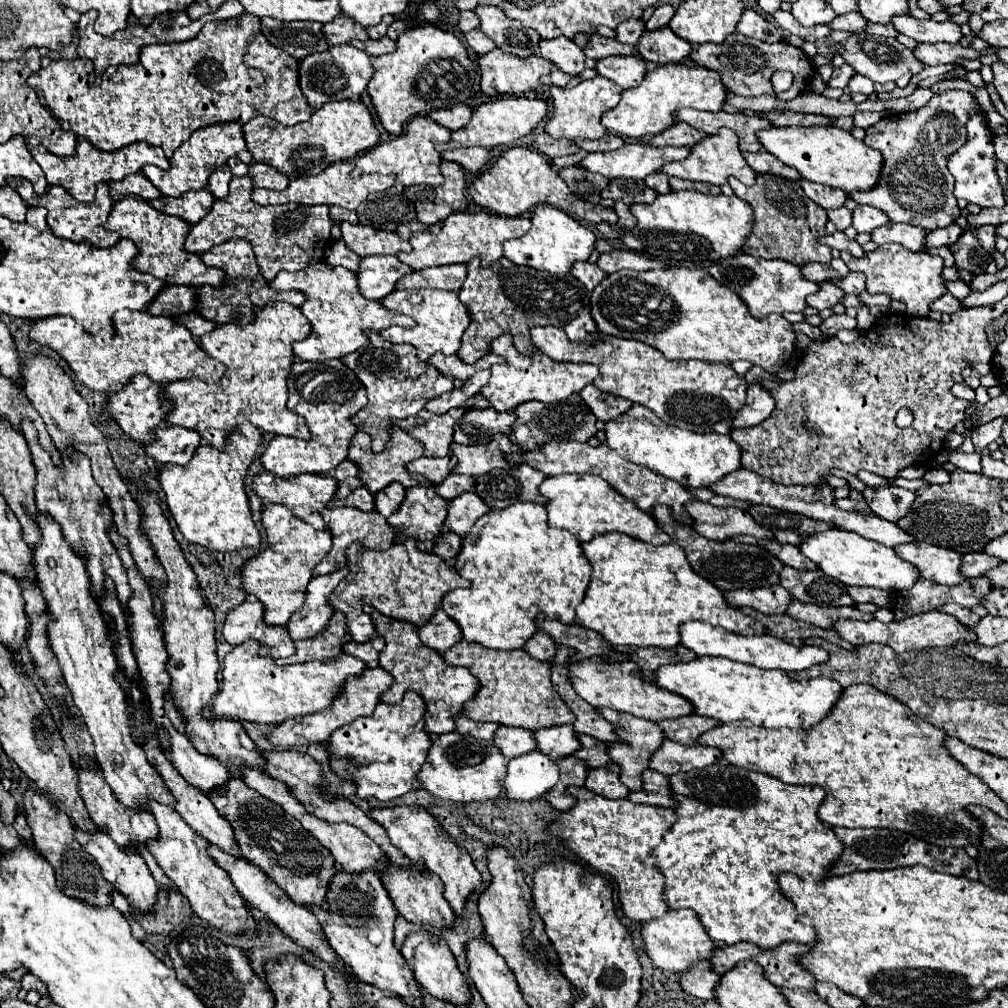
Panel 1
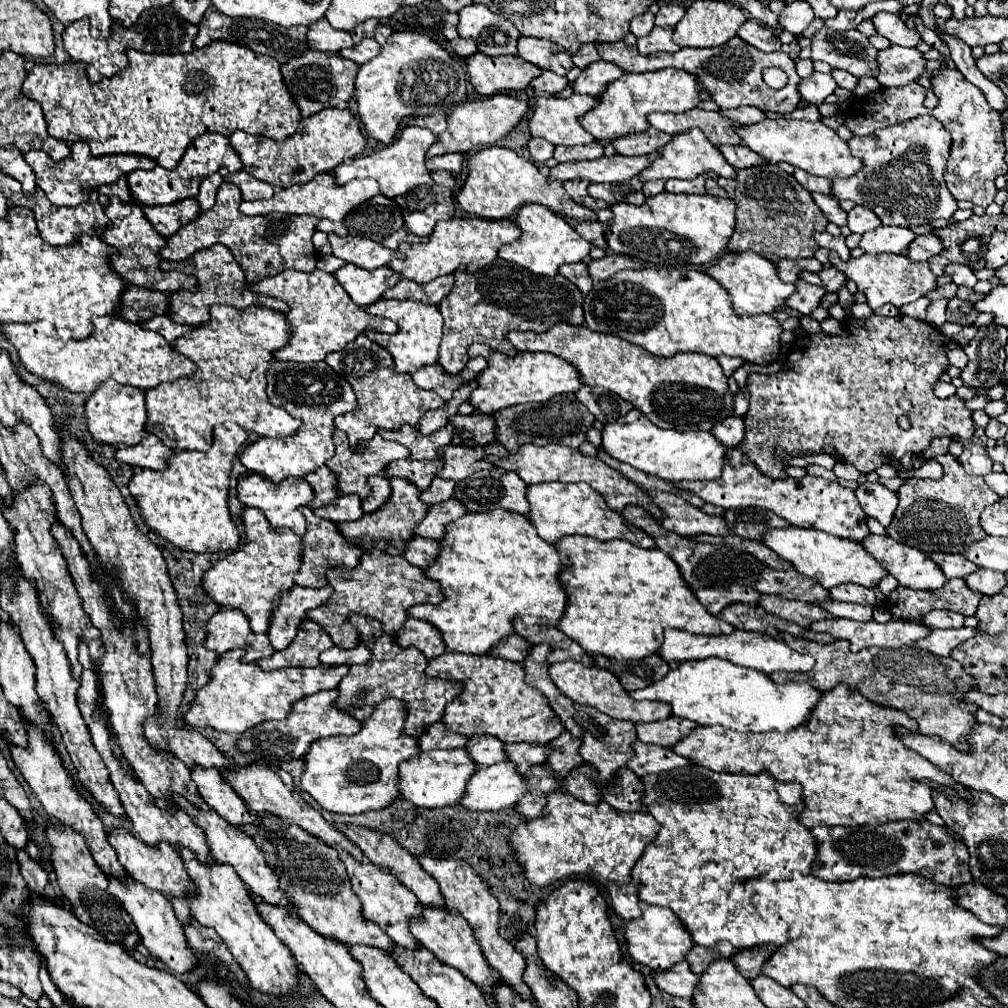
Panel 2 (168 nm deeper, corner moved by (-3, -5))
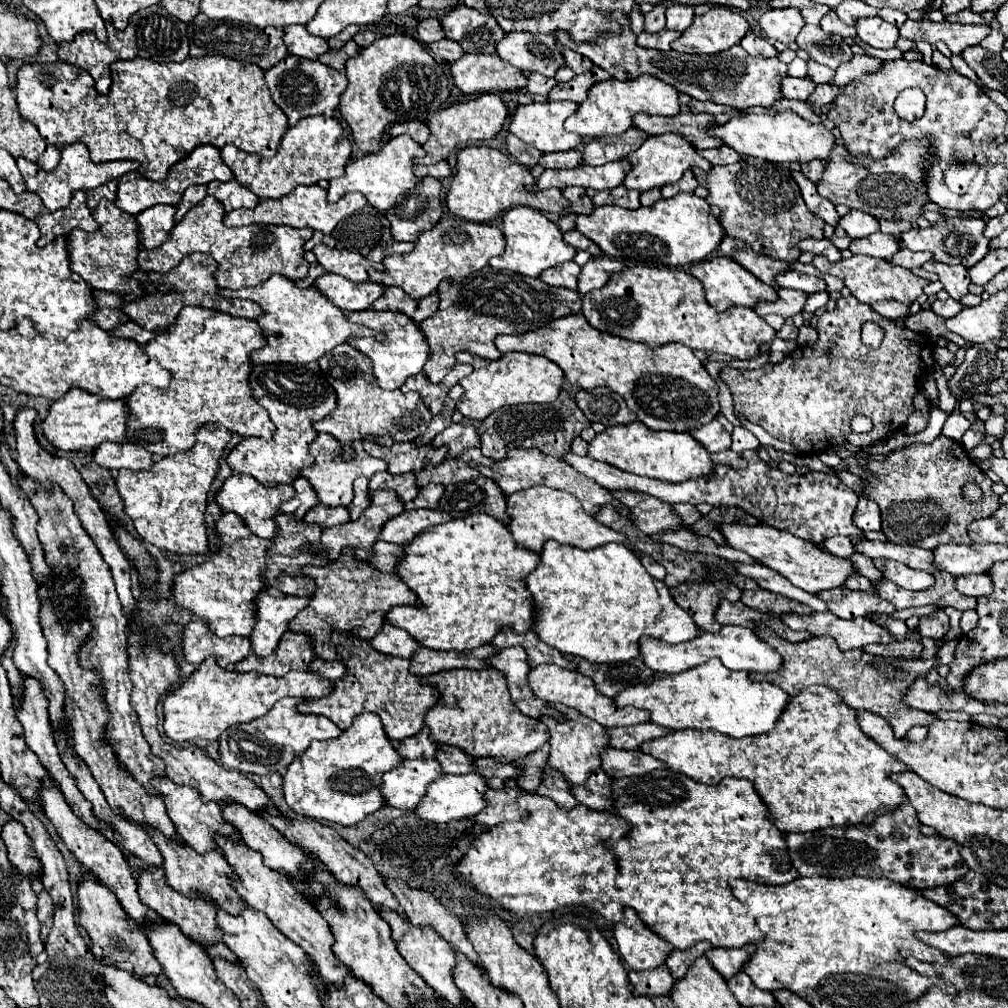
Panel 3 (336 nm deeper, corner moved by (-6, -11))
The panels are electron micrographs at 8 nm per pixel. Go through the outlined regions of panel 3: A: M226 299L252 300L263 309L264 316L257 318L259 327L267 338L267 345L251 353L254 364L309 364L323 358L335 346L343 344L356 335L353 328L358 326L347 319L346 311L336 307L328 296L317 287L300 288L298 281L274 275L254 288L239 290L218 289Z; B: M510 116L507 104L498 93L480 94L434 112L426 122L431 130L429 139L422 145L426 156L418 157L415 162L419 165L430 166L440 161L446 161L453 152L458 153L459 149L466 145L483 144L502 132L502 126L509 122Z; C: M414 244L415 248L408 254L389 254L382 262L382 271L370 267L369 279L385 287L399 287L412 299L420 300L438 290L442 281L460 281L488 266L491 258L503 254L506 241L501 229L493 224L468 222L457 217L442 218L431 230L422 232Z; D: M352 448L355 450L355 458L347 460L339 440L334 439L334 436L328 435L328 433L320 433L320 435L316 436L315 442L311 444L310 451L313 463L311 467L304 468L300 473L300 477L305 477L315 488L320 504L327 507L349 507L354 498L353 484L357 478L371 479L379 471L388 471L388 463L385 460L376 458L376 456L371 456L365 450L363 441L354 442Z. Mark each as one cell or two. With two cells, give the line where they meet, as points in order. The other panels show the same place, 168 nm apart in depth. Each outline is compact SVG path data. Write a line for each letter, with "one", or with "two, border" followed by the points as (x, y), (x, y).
A: one
B: one
C: one
D: one

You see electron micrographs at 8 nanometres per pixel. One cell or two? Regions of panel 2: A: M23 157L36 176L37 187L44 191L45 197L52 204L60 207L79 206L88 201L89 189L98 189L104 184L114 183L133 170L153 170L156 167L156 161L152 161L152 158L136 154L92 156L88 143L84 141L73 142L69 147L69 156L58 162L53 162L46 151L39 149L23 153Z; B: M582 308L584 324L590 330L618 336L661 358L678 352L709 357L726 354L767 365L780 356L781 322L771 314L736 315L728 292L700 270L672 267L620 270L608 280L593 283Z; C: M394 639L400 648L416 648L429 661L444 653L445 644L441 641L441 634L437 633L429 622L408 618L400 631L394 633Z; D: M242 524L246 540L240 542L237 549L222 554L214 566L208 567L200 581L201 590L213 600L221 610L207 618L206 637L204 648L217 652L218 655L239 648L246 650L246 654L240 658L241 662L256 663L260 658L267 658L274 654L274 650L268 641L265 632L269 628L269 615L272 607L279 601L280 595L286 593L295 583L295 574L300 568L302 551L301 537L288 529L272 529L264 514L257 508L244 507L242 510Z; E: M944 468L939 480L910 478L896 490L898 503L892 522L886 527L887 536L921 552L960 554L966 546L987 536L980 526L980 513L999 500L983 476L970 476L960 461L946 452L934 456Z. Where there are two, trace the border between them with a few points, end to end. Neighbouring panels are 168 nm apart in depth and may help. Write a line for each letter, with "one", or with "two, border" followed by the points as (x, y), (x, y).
A: one
B: one
C: one
D: two, border (221, 608), (238, 609), (247, 619), (249, 628), (253, 632), (264, 633)
E: one

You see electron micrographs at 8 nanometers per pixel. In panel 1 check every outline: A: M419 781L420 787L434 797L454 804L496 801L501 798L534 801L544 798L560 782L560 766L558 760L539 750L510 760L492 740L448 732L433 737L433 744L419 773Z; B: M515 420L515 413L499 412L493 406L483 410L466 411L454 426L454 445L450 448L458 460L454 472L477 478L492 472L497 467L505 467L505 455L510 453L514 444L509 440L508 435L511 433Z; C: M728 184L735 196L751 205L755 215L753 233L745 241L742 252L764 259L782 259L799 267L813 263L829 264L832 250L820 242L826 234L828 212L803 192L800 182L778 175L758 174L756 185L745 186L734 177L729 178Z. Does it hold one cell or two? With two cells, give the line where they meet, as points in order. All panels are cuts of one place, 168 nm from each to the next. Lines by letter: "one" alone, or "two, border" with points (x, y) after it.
A: two, border (509, 759), (507, 772), (503, 780), (503, 791), (506, 797)
B: two, border (507, 435), (505, 433), (498, 433), (486, 444), (454, 443)
C: one

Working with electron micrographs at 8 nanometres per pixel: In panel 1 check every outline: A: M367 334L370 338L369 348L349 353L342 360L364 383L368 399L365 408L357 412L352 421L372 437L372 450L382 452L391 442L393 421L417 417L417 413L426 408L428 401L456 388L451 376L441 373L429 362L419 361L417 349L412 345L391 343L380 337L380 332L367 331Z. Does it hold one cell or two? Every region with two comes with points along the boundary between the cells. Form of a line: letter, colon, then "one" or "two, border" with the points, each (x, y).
A: one

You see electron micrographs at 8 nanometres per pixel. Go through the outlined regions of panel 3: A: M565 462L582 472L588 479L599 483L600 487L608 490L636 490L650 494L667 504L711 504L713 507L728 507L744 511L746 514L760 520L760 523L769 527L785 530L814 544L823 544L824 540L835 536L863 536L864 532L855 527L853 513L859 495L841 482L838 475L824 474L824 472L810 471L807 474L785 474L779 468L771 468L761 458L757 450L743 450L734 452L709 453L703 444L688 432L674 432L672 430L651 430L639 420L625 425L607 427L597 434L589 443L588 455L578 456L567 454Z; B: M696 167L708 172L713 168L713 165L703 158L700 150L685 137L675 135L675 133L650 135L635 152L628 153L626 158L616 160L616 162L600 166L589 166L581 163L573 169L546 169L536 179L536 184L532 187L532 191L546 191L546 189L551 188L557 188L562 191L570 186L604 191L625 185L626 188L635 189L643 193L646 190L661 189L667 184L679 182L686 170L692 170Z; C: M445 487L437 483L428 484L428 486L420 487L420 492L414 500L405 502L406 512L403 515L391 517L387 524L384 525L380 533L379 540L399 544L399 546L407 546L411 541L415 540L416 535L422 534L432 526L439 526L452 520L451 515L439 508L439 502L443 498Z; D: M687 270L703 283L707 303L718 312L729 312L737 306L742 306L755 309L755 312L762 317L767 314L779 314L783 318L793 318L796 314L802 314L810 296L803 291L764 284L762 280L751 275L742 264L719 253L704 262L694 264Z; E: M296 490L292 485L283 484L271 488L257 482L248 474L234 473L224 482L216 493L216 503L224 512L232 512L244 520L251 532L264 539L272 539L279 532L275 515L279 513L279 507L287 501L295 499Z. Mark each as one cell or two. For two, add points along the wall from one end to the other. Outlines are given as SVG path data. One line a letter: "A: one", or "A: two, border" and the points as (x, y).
A: two, border (712, 453), (712, 468), (709, 475), (681, 482), (668, 482), (632, 474), (587, 455)
B: two, border (625, 158), (631, 166), (630, 170), (623, 177), (623, 184)
C: two, border (438, 508), (415, 508), (406, 511)
D: two, border (776, 287), (777, 298), (774, 301), (761, 301), (755, 308)
E: one

